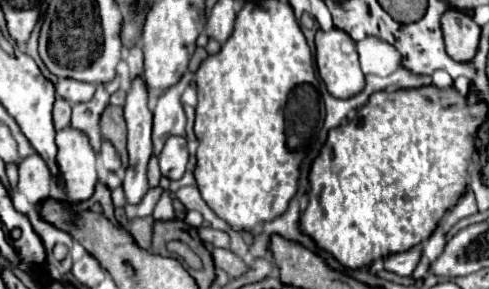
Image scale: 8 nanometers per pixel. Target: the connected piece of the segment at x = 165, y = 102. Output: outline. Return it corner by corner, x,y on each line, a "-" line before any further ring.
189,71
185,77
169,87
159,99
153,109
153,155
159,157
167,137
181,135
185,137
185,113
181,105
181,93
193,80
193,74

